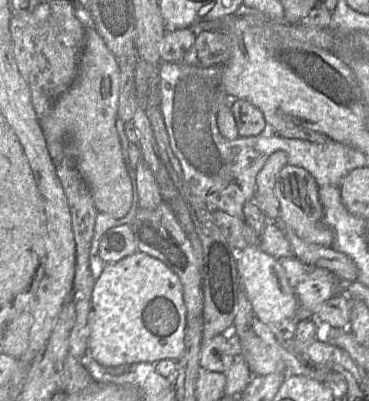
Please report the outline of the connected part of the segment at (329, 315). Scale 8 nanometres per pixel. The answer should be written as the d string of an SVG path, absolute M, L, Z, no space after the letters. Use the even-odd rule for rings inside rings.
M340 293L318 305L312 318L306 320L314 320L318 324L316 339L319 339L322 342L327 342L330 336L329 329L347 329L350 325L350 317L351 300L348 298L346 293Z

